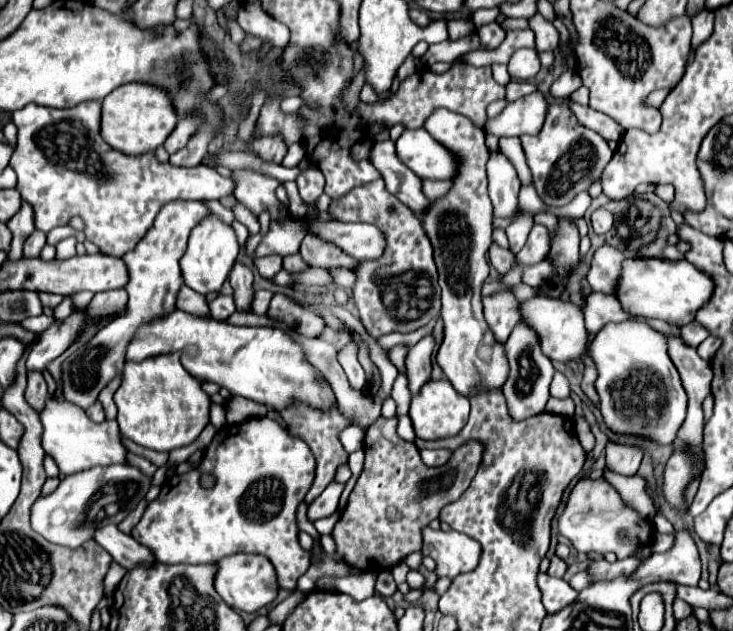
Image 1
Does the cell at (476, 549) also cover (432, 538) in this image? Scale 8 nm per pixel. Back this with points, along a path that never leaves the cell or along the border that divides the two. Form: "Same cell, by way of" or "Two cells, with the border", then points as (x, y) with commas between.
Same cell, by way of (454, 543)

